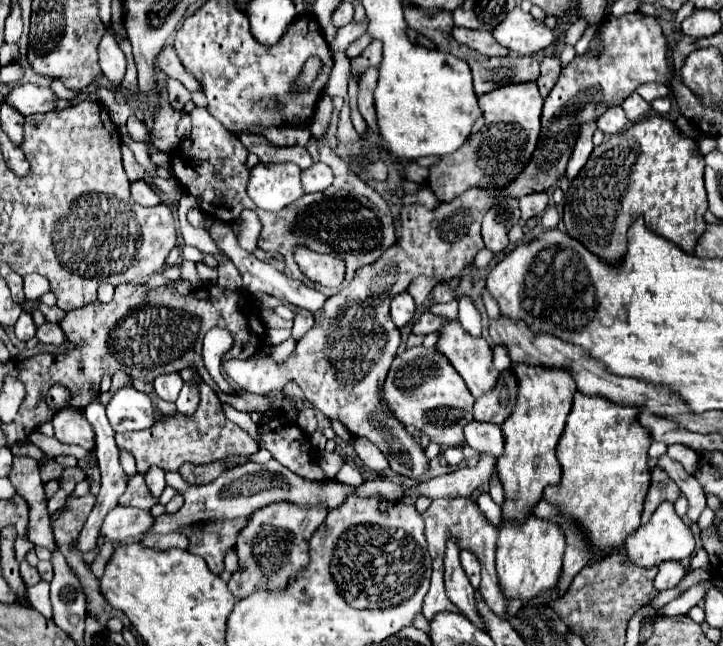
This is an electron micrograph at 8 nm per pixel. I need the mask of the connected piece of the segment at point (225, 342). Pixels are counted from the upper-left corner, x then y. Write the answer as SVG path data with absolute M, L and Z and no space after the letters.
M210 329L204 337L204 349L202 349L202 357L204 357L204 365L208 369L208 373L214 377L214 381L218 383L220 391L224 393L232 393L230 385L220 377L220 359L222 355L232 347L232 335L226 329Z

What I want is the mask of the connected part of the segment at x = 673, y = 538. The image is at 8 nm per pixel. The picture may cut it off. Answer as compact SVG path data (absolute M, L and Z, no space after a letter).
M670 501L660 503L658 509L654 511L652 519L646 525L642 525L640 529L636 529L636 533L632 533L632 537L628 537L628 541L624 543L624 555L632 561L632 565L642 567L642 569L656 567L658 563L668 561L668 559L682 561L682 559L690 557L692 551L694 551L694 535L684 525L684 521L676 515Z

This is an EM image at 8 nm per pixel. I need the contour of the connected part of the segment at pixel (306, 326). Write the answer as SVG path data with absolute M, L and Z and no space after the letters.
M290 307L294 311L294 327L292 327L292 339L302 339L314 325L314 317L312 313L308 313L306 309L300 309L300 307Z

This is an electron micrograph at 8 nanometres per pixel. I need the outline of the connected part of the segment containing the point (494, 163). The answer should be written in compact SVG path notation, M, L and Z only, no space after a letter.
M536 83L512 87L506 85L504 89L494 89L492 93L480 95L478 103L486 119L484 127L476 135L470 135L456 153L440 157L440 161L430 167L426 185L440 203L456 199L470 187L504 189L524 171L536 149L544 105Z

